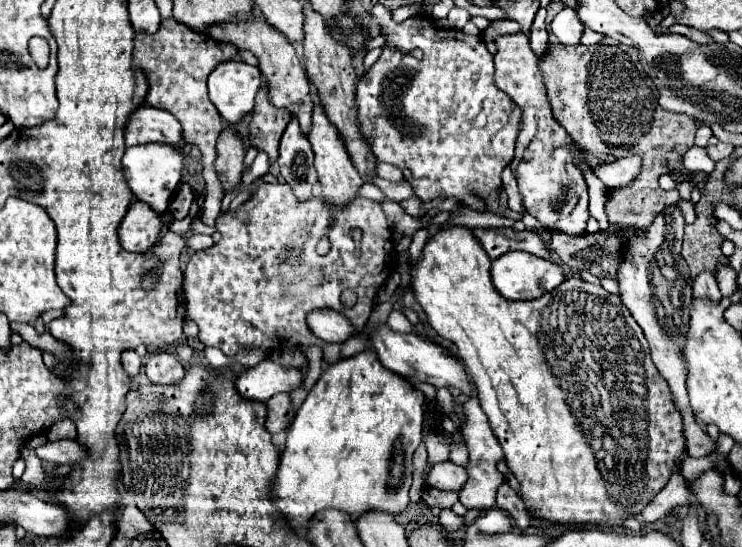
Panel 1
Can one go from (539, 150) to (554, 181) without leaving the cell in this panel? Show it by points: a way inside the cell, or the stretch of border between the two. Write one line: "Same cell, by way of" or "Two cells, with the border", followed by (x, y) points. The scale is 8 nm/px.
Same cell, by way of (553, 165)

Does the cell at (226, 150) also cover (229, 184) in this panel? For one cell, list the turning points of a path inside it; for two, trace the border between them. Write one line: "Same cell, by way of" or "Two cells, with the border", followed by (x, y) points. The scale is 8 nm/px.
Same cell, by way of (231, 184)

